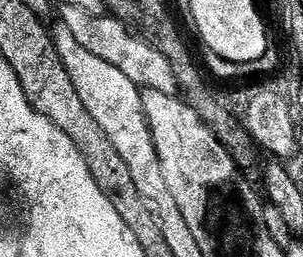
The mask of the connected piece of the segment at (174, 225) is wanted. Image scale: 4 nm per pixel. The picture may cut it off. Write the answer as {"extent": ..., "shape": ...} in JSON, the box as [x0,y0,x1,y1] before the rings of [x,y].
{"extent":[53,21,189,239],"shape":[[[62,21],[56,22],[53,27],[55,48],[73,81],[73,89],[77,89],[77,97],[85,101],[85,109],[93,113],[97,125],[105,129],[109,141],[113,141],[113,147],[117,153],[121,153],[121,159],[125,165],[129,165],[129,173],[133,173],[133,185],[141,189],[148,203],[155,208],[160,223],[163,224],[163,232],[167,239],[185,239],[189,236],[189,225],[185,225],[185,217],[181,217],[181,209],[177,209],[177,201],[173,201],[173,193],[165,181],[165,173],[161,173],[161,161],[157,157],[157,149],[153,145],[151,128],[147,125],[147,118],[143,112],[143,96],[141,88],[129,81],[117,65],[111,65],[109,61],[103,61],[97,57],[97,53],[89,53],[77,37],[69,31],[69,25]]]}

